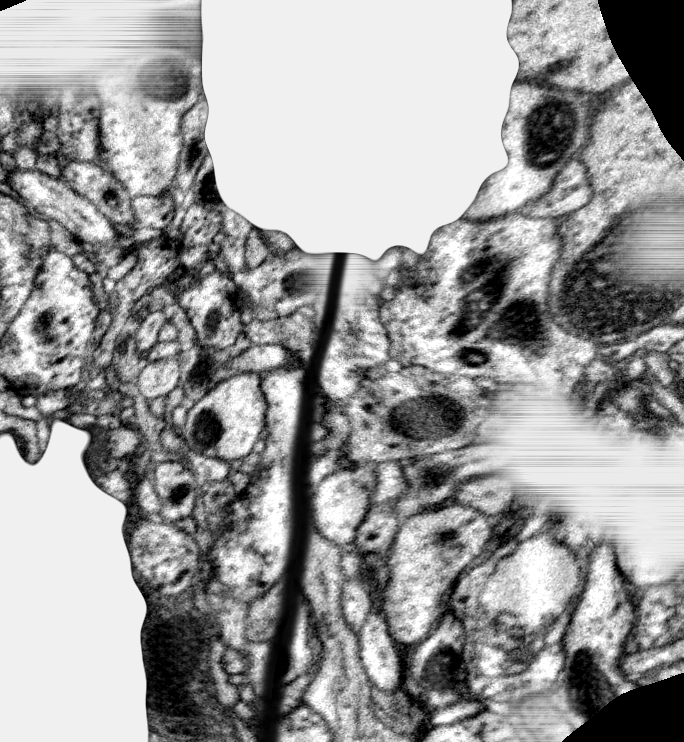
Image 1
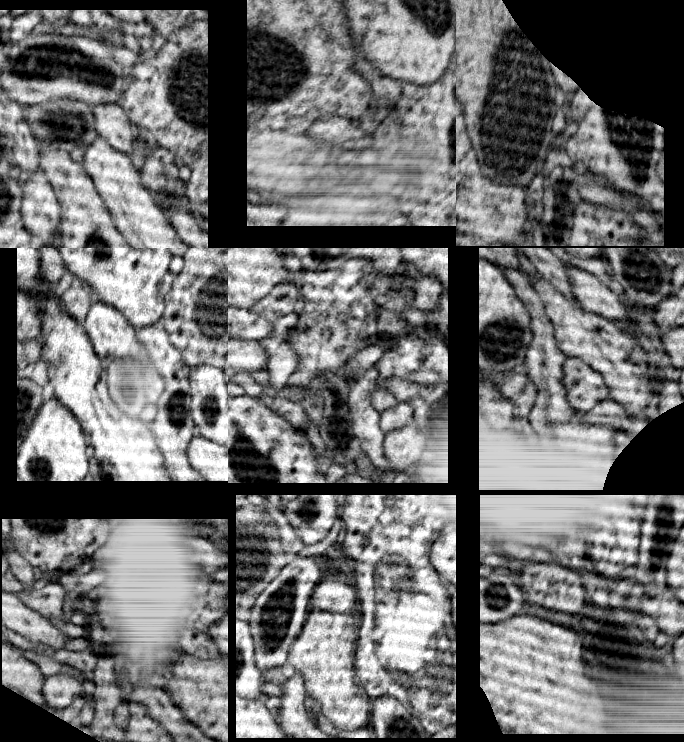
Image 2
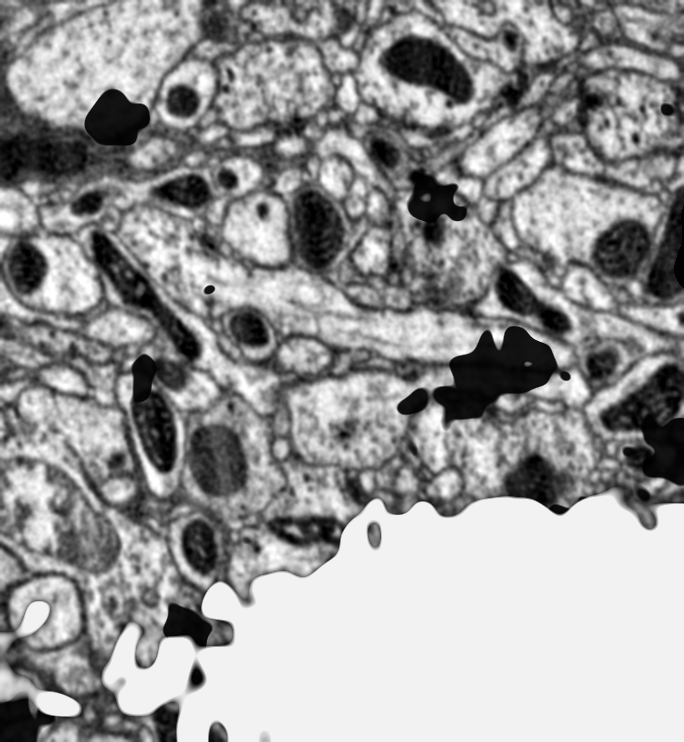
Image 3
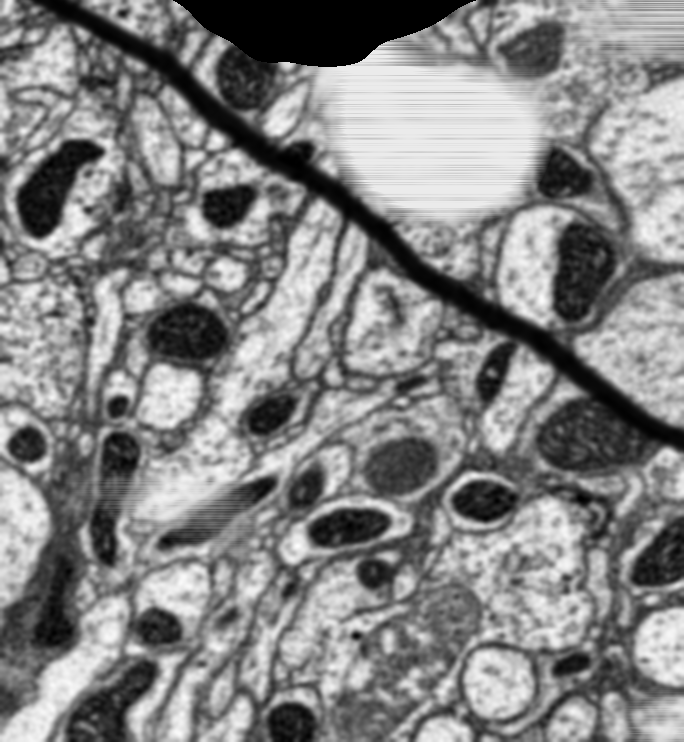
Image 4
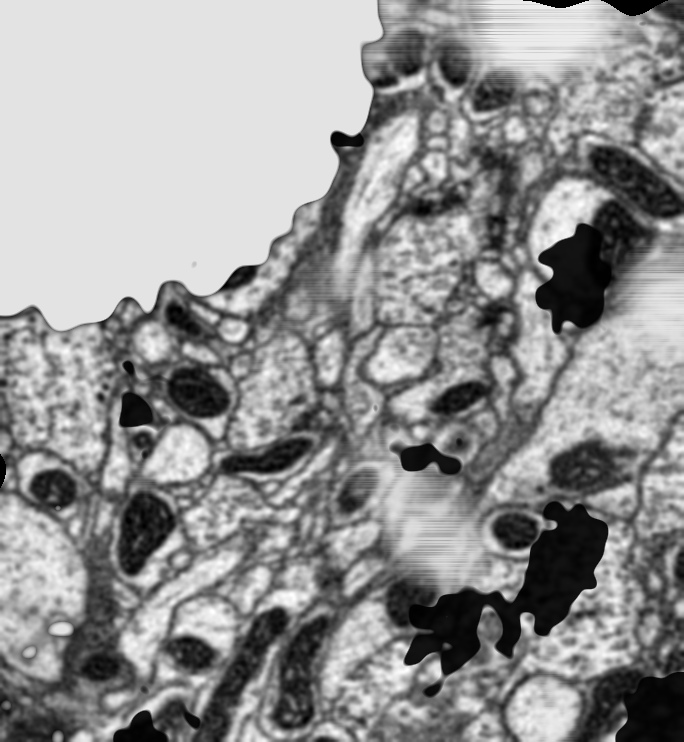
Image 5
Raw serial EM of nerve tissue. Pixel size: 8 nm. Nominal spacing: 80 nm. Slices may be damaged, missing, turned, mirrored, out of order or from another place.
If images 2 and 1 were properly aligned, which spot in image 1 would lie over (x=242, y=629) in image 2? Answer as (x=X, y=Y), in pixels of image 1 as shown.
(x=379, y=469)

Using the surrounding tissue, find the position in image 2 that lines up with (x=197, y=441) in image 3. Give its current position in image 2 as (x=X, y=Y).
(x=250, y=586)

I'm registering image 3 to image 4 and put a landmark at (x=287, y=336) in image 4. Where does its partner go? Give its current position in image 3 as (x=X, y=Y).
(x=327, y=327)

